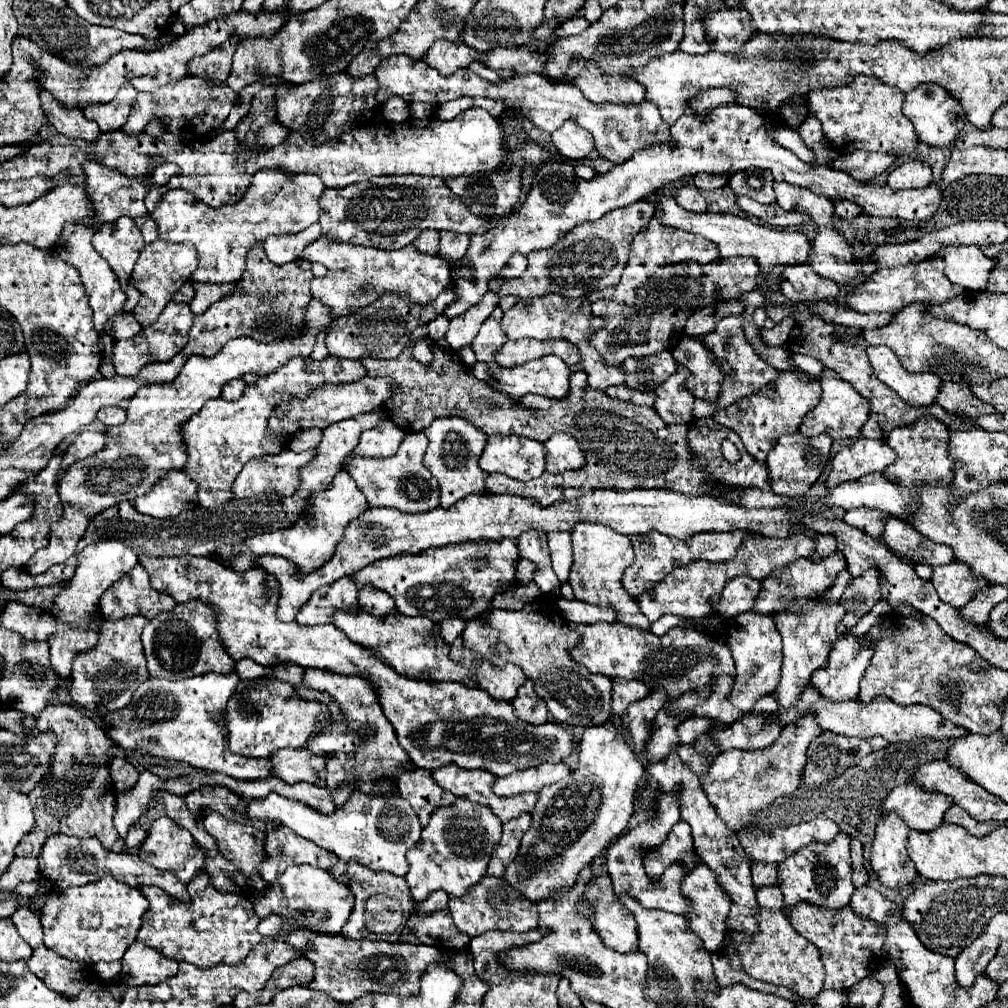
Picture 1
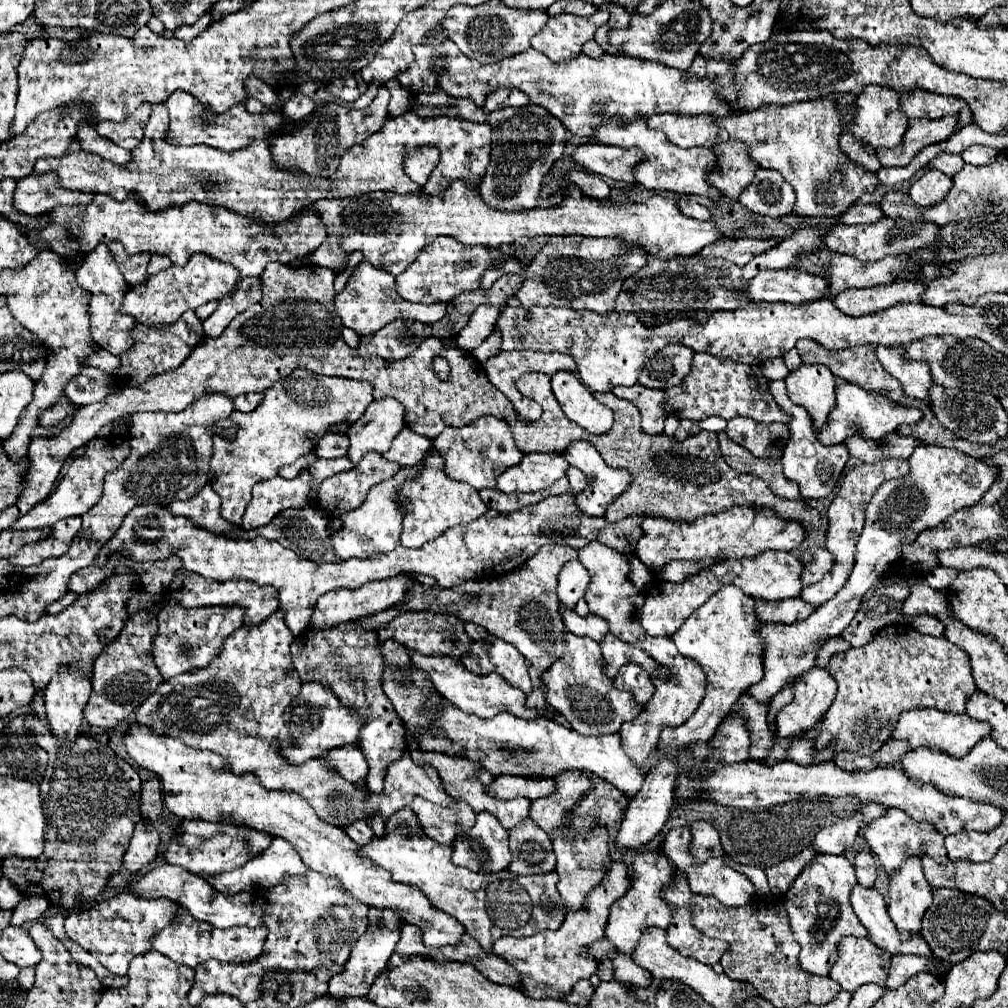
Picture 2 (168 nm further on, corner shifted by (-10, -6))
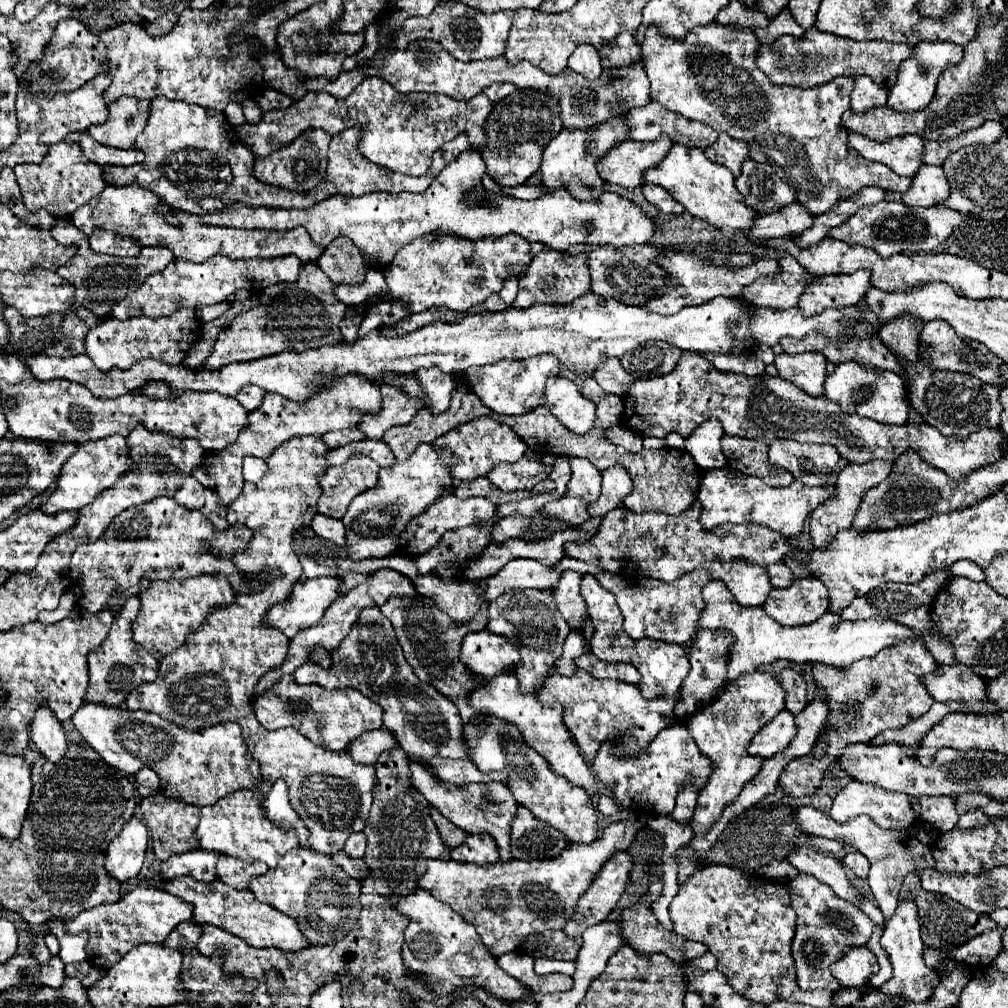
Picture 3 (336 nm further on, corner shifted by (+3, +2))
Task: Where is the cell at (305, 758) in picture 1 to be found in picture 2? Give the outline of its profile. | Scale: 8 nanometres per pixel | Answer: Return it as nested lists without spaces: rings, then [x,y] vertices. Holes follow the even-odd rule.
[[[345,745],[345,747],[331,749],[319,759],[329,763],[339,773],[339,777],[343,777],[345,781],[353,783],[353,781],[367,777],[367,761],[357,745]]]

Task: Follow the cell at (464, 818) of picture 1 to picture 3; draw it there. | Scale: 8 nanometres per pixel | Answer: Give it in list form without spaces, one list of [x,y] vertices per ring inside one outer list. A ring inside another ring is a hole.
[[[468,835],[464,845],[452,849],[452,859],[462,863],[492,865],[498,861],[498,853],[496,853],[496,845],[492,845],[492,839],[488,835],[482,835],[482,837]]]

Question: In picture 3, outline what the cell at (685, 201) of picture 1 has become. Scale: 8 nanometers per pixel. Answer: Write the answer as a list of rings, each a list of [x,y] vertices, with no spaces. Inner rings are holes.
[[[644,185],[642,193],[644,193],[646,201],[662,213],[670,213],[670,215],[682,215],[684,213],[684,207],[666,189],[662,189],[658,185]]]

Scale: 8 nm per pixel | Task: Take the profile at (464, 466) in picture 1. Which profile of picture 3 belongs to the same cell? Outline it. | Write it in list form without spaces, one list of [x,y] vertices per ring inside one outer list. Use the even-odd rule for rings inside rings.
[[[480,417],[476,421],[468,421],[464,425],[458,425],[456,429],[448,431],[444,437],[438,437],[432,445],[448,449],[452,453],[452,457],[456,457],[454,467],[452,467],[452,475],[454,475],[454,479],[462,479],[462,481],[472,481],[472,479],[488,475],[492,465],[496,465],[500,461],[514,463],[528,449],[528,445],[524,445],[524,441],[514,433],[512,427],[498,423],[494,419],[488,419],[488,417]]]

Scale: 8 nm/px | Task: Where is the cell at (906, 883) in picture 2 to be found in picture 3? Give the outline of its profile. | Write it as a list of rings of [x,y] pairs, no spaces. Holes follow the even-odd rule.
[[[900,901],[896,907],[896,913],[892,915],[892,919],[886,923],[884,935],[880,939],[884,951],[890,957],[894,975],[888,983],[884,983],[880,987],[882,993],[888,993],[890,997],[908,997],[910,1001],[922,1003],[926,1001],[936,985],[940,983],[940,977],[936,975],[934,969],[926,967],[924,963],[924,941],[920,937],[920,923],[918,923],[918,913],[916,913],[916,905],[912,905],[912,901]]]

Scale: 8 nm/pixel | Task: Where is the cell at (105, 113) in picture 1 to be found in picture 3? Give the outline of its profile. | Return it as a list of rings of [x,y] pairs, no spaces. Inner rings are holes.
[[[120,97],[110,105],[110,117],[104,125],[88,127],[88,133],[106,147],[132,149],[134,139],[144,131],[150,115],[150,101]]]

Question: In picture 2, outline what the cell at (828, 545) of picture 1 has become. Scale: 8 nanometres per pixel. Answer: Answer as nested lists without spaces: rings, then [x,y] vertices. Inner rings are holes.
[[[811,549],[807,553],[803,553],[801,563],[805,565],[805,573],[803,573],[803,585],[811,585],[817,583],[825,577],[825,573],[829,573],[833,569],[833,555],[827,549]]]

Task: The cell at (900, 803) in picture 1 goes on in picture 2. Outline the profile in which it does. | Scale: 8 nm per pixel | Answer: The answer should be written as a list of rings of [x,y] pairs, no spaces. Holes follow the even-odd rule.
[[[887,807],[885,813],[881,817],[877,817],[877,821],[871,821],[871,825],[865,829],[865,837],[887,873],[895,871],[901,865],[901,861],[909,855],[929,853],[931,857],[935,857],[935,861],[947,861],[947,849],[943,843],[945,835],[941,835],[935,829],[935,825],[931,825],[927,821],[915,821],[907,813],[903,813],[901,809],[895,809],[895,807]]]

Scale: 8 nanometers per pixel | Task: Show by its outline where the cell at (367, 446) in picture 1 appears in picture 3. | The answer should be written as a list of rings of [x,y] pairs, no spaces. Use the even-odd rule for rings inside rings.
[[[352,455],[344,465],[344,475],[338,467],[330,467],[328,473],[320,477],[322,495],[318,501],[318,513],[342,519],[352,499],[376,485],[378,469],[376,461],[364,455]]]

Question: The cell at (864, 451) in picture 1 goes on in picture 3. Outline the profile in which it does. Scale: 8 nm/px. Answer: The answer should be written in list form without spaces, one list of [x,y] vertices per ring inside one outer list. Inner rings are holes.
[[[872,461],[868,465],[846,465],[840,473],[838,473],[838,481],[836,481],[836,497],[826,501],[822,507],[818,507],[812,515],[810,515],[810,539],[812,545],[828,545],[828,541],[832,541],[832,537],[840,531],[852,525],[856,511],[860,509],[860,503],[864,499],[864,495],[880,485],[892,471],[892,465],[888,461]]]

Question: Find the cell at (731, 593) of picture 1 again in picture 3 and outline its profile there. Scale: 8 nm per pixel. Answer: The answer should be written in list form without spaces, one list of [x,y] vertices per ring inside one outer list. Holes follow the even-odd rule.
[[[814,577],[796,579],[788,589],[772,589],[762,609],[782,625],[810,625],[828,611],[828,589]]]

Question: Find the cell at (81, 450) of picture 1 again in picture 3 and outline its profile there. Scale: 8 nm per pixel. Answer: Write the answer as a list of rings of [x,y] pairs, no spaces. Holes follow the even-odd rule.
[[[106,437],[104,441],[92,441],[88,445],[78,445],[78,451],[74,453],[72,459],[68,459],[68,463],[64,463],[62,475],[60,475],[60,483],[56,487],[56,491],[50,493],[46,505],[42,505],[40,509],[44,513],[60,513],[60,511],[72,511],[72,509],[80,509],[90,505],[102,491],[110,489],[118,477],[134,471],[136,463],[130,457],[128,445],[124,437]]]

